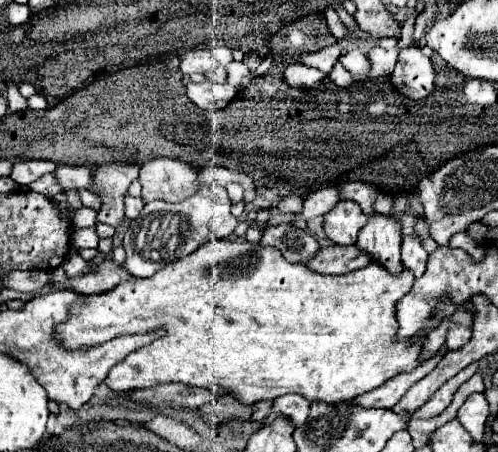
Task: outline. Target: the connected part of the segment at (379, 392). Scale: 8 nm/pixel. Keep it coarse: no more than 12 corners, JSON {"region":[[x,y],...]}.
{"region":[[442,351],[418,371],[396,375],[390,383],[354,399],[354,405],[392,409],[418,379],[426,377],[442,359]]}

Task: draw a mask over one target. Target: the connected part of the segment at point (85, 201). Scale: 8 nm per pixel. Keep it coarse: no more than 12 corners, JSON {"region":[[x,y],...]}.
{"region":[[78,190],[82,204],[97,212],[102,204],[90,191]]}

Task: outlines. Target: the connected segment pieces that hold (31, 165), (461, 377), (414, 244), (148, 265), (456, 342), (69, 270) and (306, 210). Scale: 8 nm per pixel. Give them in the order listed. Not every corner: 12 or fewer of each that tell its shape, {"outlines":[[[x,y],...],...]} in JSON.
{"outlines":[[[20,161],[10,179],[30,185],[44,173],[54,173],[54,161]],[[470,363],[414,411],[416,419],[430,419],[452,403],[454,393],[476,371]],[[416,237],[402,241],[402,265],[418,279],[428,253]],[[206,185],[176,205],[146,203],[124,235],[136,277],[236,227],[228,193]],[[452,323],[446,339],[450,351],[470,341],[470,325]],[[78,253],[64,259],[64,271],[70,277],[88,273],[88,265]],[[336,187],[320,189],[304,201],[302,219],[328,213],[340,201]]]}

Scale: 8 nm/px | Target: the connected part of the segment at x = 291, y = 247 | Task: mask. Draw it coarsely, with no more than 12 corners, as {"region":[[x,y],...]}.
{"region":[[294,225],[262,231],[290,263],[308,263],[318,241]]}

